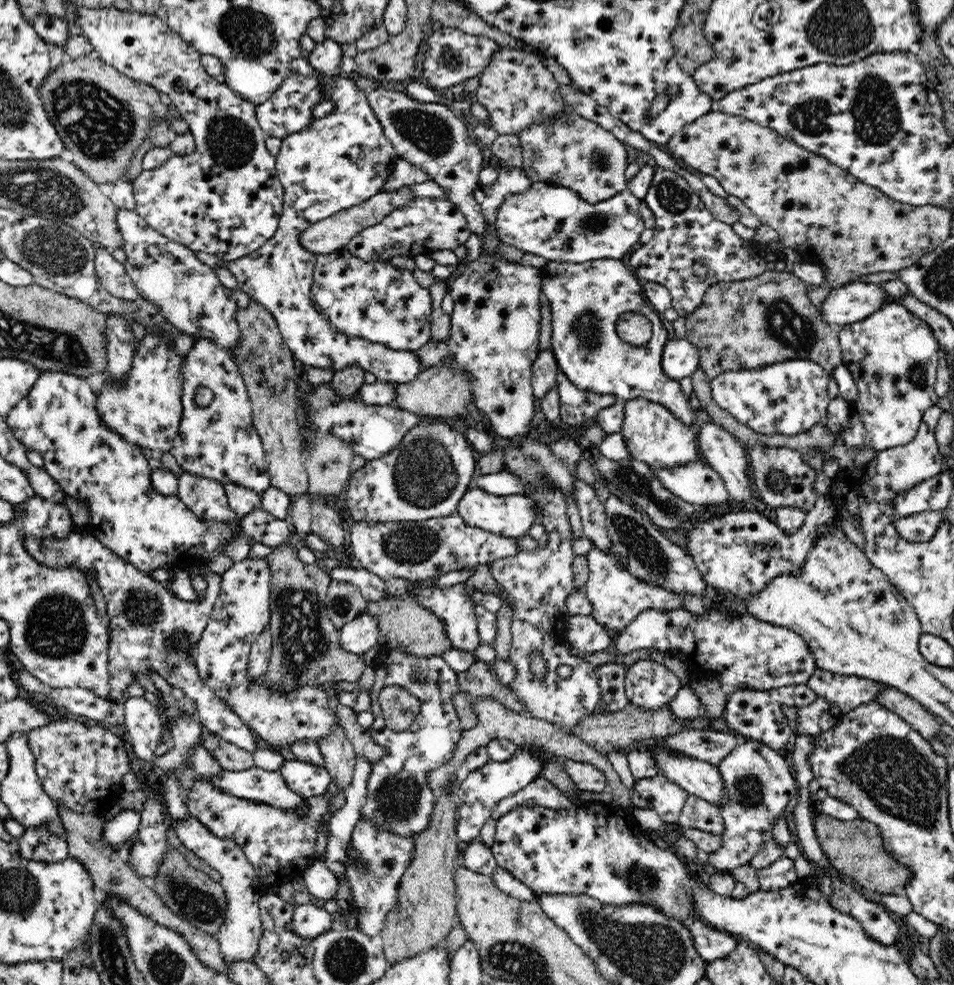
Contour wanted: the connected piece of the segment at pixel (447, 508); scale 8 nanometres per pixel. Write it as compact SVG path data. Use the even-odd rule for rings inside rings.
M440 419L420 422L404 434L398 448L380 458L367 461L363 467L352 473L346 490L350 518L354 519L354 522L364 520L382 524L382 522L418 522L451 516L457 512L458 503L469 490L476 472L478 472L477 457L474 457L474 449L464 434Z

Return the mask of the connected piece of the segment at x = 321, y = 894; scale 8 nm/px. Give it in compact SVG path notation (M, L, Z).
M314 860L303 870L302 878L313 901L335 898L338 890L338 879L322 860Z

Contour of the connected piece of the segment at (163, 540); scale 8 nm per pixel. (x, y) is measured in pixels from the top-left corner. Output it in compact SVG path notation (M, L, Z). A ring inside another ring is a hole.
M55 370L42 371L40 376L38 376L38 380L34 382L34 386L30 392L28 392L28 396L20 400L20 402L17 402L14 408L6 414L5 419L6 423L8 423L8 427L10 427L10 431L12 431L12 435L26 447L26 450L31 448L42 456L44 460L43 468L48 471L52 479L60 485L60 489L63 493L72 497L72 499L80 500L88 504L88 513L90 513L88 527L92 529L90 534L92 534L96 540L99 540L105 548L108 548L129 564L132 564L138 568L138 570L151 572L155 569L163 568L173 572L176 569L189 570L194 567L202 567L214 556L222 554L222 548L230 542L230 539L235 537L236 527L230 527L230 525L226 525L226 523L202 521L192 510L189 510L182 503L182 500L177 495L166 497L160 495L160 493L153 488L151 482L151 472L153 470L148 466L148 459L144 457L144 449L137 444L132 444L124 440L124 437L120 436L120 433L112 431L112 429L104 425L104 421L100 419L100 415L98 415L98 411L96 411L96 393L90 388L90 384L88 384L85 378L65 372L56 372Z

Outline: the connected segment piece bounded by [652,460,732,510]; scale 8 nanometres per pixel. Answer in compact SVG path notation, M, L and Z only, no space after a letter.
M702 460L686 462L684 466L672 466L672 468L660 468L660 470L652 471L654 471L654 476L658 477L666 489L692 505L698 504L698 506L704 507L704 509L714 508L716 510L718 506L726 508L726 506L731 506L732 504L722 477Z

